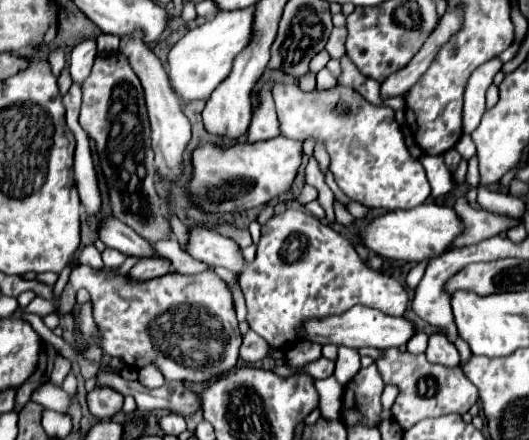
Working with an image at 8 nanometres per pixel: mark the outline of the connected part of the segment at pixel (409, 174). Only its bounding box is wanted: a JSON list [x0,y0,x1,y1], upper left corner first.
[273,85,431,209]

